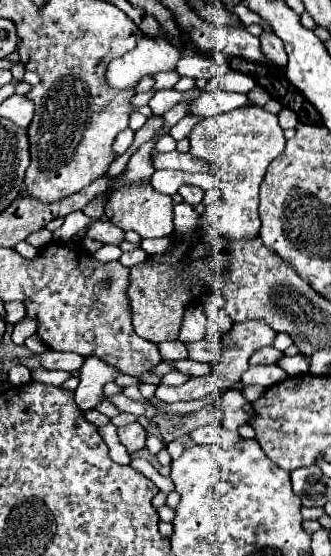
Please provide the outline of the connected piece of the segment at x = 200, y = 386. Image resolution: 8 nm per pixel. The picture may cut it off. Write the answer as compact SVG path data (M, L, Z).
M248 321L248 323L236 323L232 325L232 329L222 337L222 353L218 357L218 361L212 365L212 371L204 377L192 377L188 383L180 385L180 387L168 387L168 385L158 385L154 397L164 401L164 403L176 403L176 401L192 401L192 399L200 399L216 389L226 389L226 387L232 387L234 383L240 381L240 375L248 369L249 362L255 362L256 364L272 365L275 364L280 358L284 356L282 351L278 351L272 347L272 341L274 341L276 333L272 331L272 327L268 327L264 321Z

